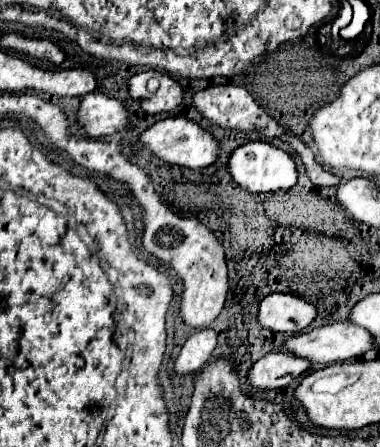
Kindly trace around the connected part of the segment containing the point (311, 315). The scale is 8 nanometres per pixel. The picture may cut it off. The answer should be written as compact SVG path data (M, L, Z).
M272 293L260 303L258 323L270 331L300 333L316 317L318 309L314 303L292 293Z

